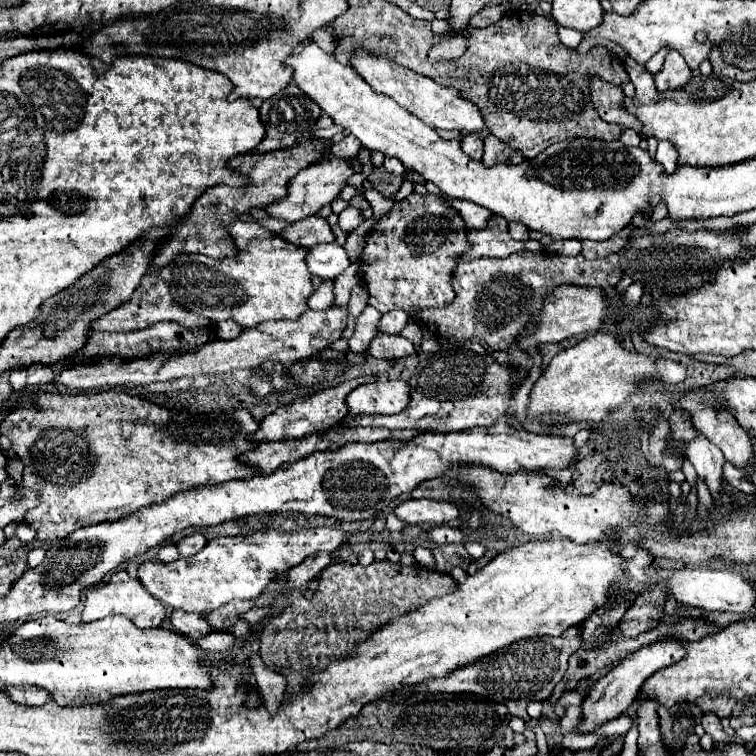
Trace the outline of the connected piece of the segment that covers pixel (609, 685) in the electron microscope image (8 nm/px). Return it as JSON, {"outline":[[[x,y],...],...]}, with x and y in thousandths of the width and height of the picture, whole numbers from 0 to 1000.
{"outline":[[[874,843],[874,848],[866,848],[861,853],[853,853],[848,858],[843,858],[840,864],[832,864],[816,882],[811,882],[811,888],[806,888],[800,896],[795,896],[792,901],[784,903],[784,909],[779,911],[774,927],[771,927],[771,956],[766,959],[763,967],[769,970],[782,970],[790,959],[798,959],[800,954],[808,954],[813,948],[819,948],[824,940],[829,940],[829,935],[845,922],[845,914],[851,909],[851,903],[872,885],[890,880],[893,874],[901,874],[901,869],[906,869],[906,853],[901,845],[896,843]]]}

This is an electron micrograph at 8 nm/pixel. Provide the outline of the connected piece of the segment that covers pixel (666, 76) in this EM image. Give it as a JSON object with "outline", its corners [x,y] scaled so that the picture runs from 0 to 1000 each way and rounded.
{"outline":[[[885,67],[880,75],[877,91],[866,99],[866,115],[872,123],[880,123],[885,118],[901,118],[906,115],[917,102],[917,94],[896,67]]]}

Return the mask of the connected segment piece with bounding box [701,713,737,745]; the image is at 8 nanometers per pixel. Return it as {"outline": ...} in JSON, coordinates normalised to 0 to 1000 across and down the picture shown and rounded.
{"outline":[[[933,943],[927,959],[930,959],[933,970],[938,970],[938,972],[943,975],[946,983],[964,983],[964,985],[967,985],[967,983],[975,983],[975,972],[962,972],[962,970],[956,967],[956,962],[954,962],[951,948],[948,948],[946,943]]]}

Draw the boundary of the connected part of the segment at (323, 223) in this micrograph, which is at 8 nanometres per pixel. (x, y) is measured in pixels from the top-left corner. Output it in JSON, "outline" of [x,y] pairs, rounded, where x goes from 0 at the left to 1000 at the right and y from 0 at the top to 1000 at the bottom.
{"outline":[[[411,284],[398,292],[385,295],[380,303],[369,306],[369,311],[377,311],[380,319],[396,324],[396,327],[411,327],[419,321],[438,321],[443,319],[443,311],[433,295],[433,290]]]}

